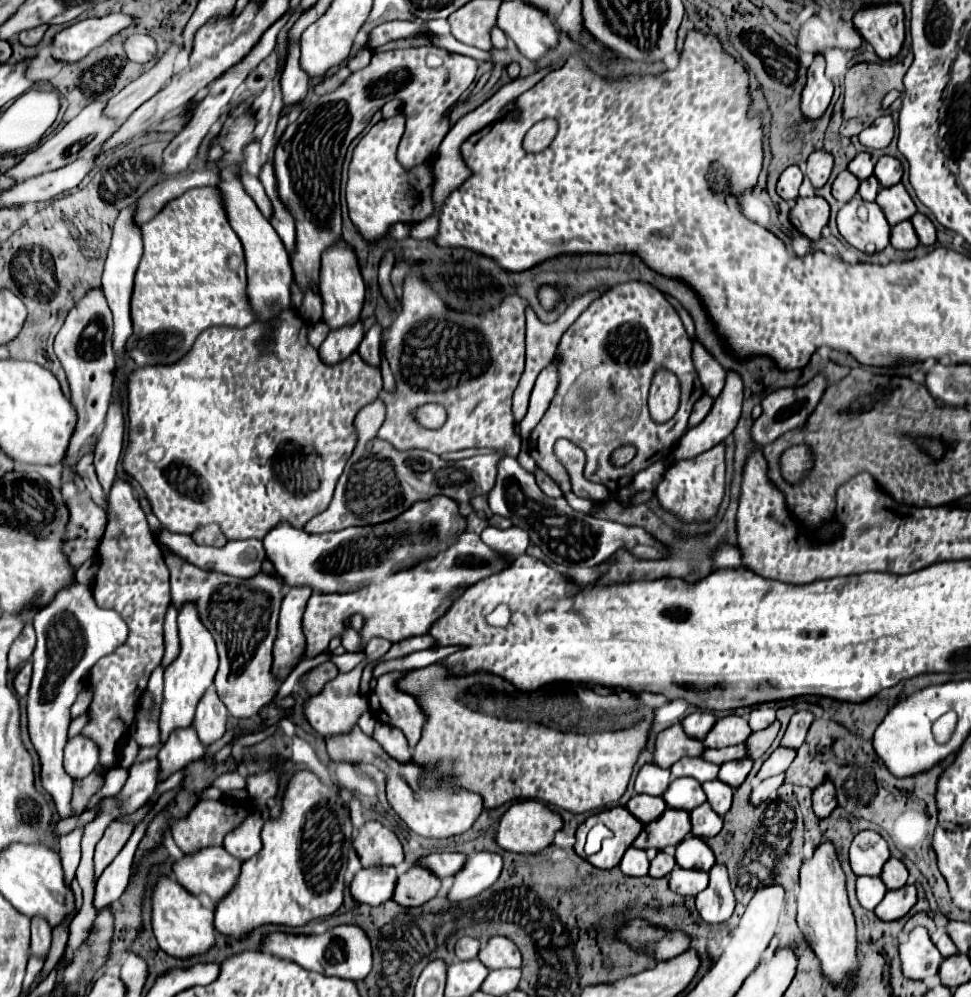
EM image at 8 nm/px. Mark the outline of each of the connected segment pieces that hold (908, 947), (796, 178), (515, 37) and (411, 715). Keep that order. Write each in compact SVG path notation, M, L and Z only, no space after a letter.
M915 927L905 941L899 943L901 971L907 979L927 979L937 975L939 963L943 961L941 953L929 939L925 927Z
M791 165L791 167L787 167L787 169L781 173L781 177L779 177L779 181L777 181L777 193L779 193L785 201L795 201L801 181L803 181L803 173L799 171L797 165Z
M503 1L497 27L517 45L521 55L533 63L543 59L559 43L553 21L523 1Z
M391 671L387 675L379 675L375 689L369 693L369 711L377 721L399 727L405 733L409 747L413 751L427 723L427 713L413 695L397 687L397 681L403 679L405 675L407 671L405 673Z

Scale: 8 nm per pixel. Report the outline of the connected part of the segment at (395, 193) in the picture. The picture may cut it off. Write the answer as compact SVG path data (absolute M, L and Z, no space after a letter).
M401 113L375 123L357 143L349 163L349 181L345 193L347 207L351 211L351 221L357 225L361 235L371 241L387 235L387 229L397 221L419 223L433 213L431 163L423 163L413 171L407 171L395 157L397 141L401 139L401 125L405 125L405 117Z

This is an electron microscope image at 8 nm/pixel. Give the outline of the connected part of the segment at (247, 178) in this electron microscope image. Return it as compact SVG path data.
M243 171L239 173L239 179L241 179L245 191L251 195L251 199L257 203L259 211L269 219L271 217L271 203L269 203L269 197L265 195L265 189L263 189L261 181L257 177L249 175L249 173L243 173Z

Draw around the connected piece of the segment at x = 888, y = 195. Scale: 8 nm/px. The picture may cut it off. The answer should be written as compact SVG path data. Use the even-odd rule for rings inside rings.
M903 183L881 189L875 203L879 203L879 207L883 209L883 213L885 213L891 227L895 227L901 221L911 219L917 213L917 207L911 201L909 193L905 191Z

